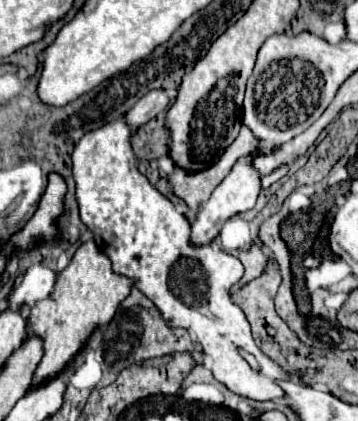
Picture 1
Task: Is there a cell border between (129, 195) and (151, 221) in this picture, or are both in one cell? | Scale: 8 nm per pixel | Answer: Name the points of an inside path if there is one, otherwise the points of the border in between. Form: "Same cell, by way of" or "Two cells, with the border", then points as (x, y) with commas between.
Same cell, by way of (144, 207)

